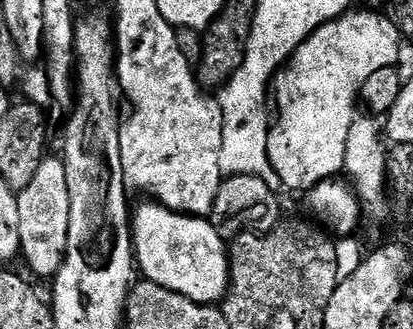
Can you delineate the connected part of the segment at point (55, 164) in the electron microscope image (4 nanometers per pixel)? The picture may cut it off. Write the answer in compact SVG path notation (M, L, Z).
M44 158L43 163L33 173L33 179L18 192L21 209L21 229L19 242L21 251L27 254L36 276L51 277L63 264L63 252L67 250L71 206L69 205L69 181L62 158Z

